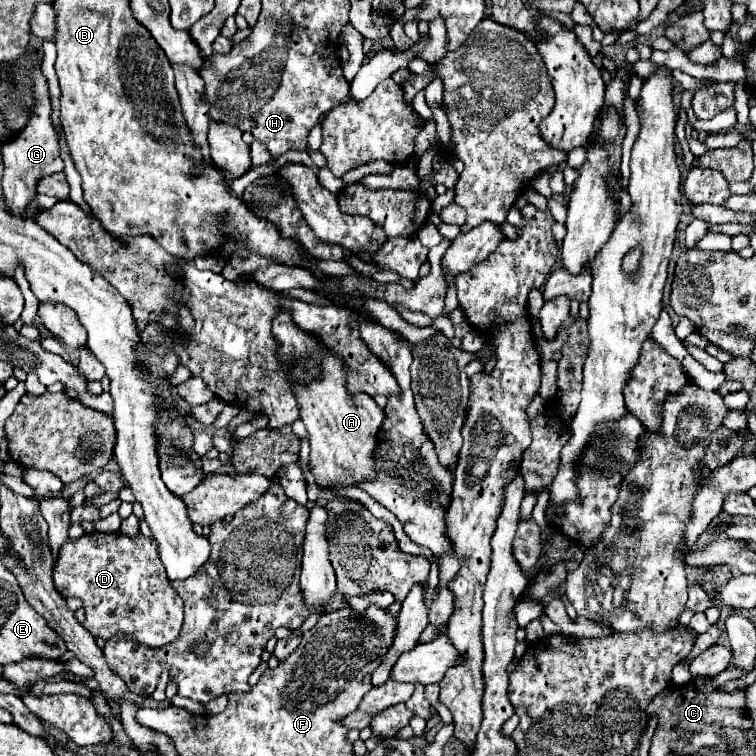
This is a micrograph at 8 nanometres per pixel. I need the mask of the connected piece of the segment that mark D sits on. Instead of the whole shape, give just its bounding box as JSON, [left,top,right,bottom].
[53,532,183,648]

